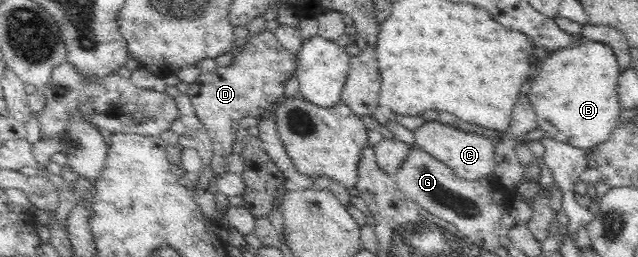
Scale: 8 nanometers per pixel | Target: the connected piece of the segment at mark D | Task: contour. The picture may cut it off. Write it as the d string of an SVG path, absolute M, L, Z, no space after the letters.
M266 30L257 35L249 34L237 56L229 66L217 66L214 72L202 72L195 82L187 84L186 95L190 98L198 120L213 142L213 172L221 176L227 172L225 154L237 139L241 118L262 117L267 110L283 99L285 82L296 74L296 56L277 41L275 32Z

